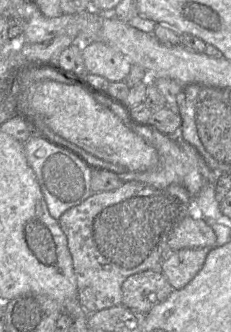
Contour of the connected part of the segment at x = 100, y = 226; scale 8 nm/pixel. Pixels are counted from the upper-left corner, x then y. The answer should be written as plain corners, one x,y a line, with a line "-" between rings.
131,181
113,190
92,194
81,204
65,211
58,223
67,238
77,279
78,300
88,314
122,305
124,281
139,272
160,271
172,250
168,239
173,228
185,217
192,215
193,197
177,184
165,188

